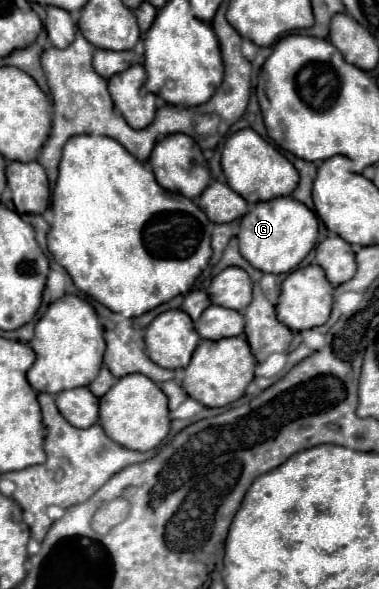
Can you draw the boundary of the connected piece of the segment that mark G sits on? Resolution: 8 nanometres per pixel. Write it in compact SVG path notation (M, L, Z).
M291 196L259 202L241 220L241 232L237 236L241 256L261 272L269 272L269 274L293 272L315 246L317 226L319 226L317 216L305 204L293 200Z

